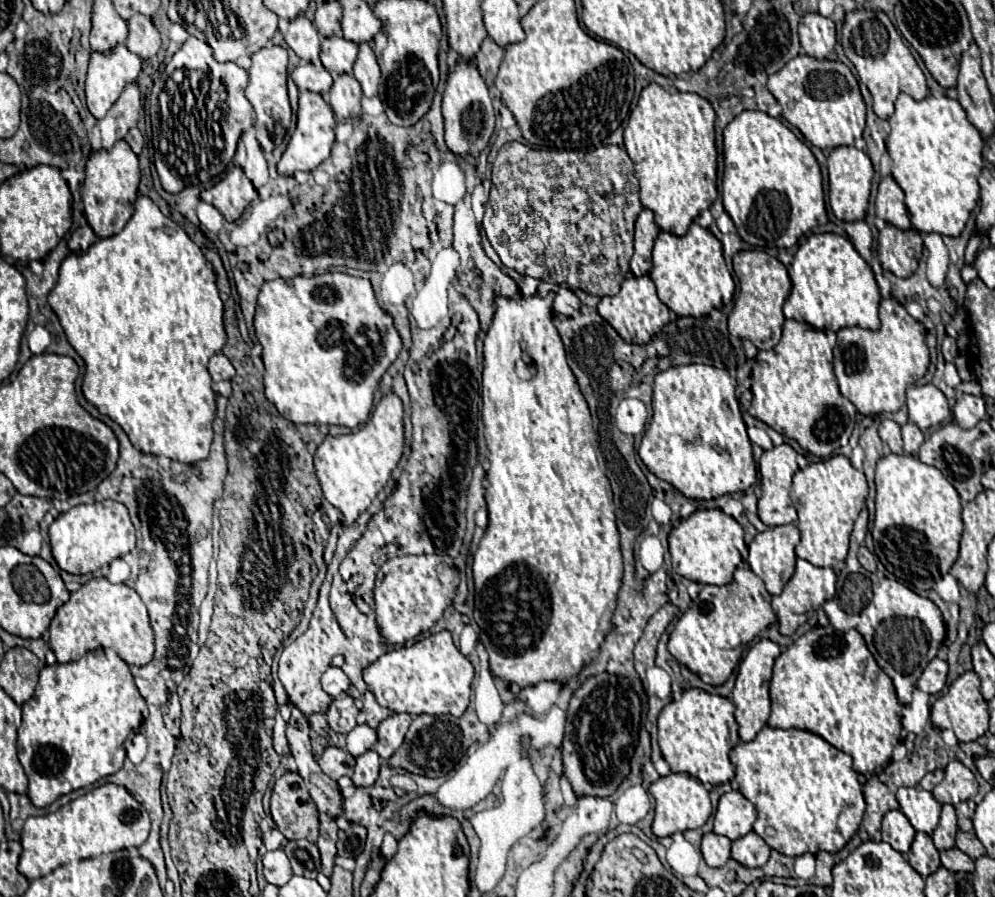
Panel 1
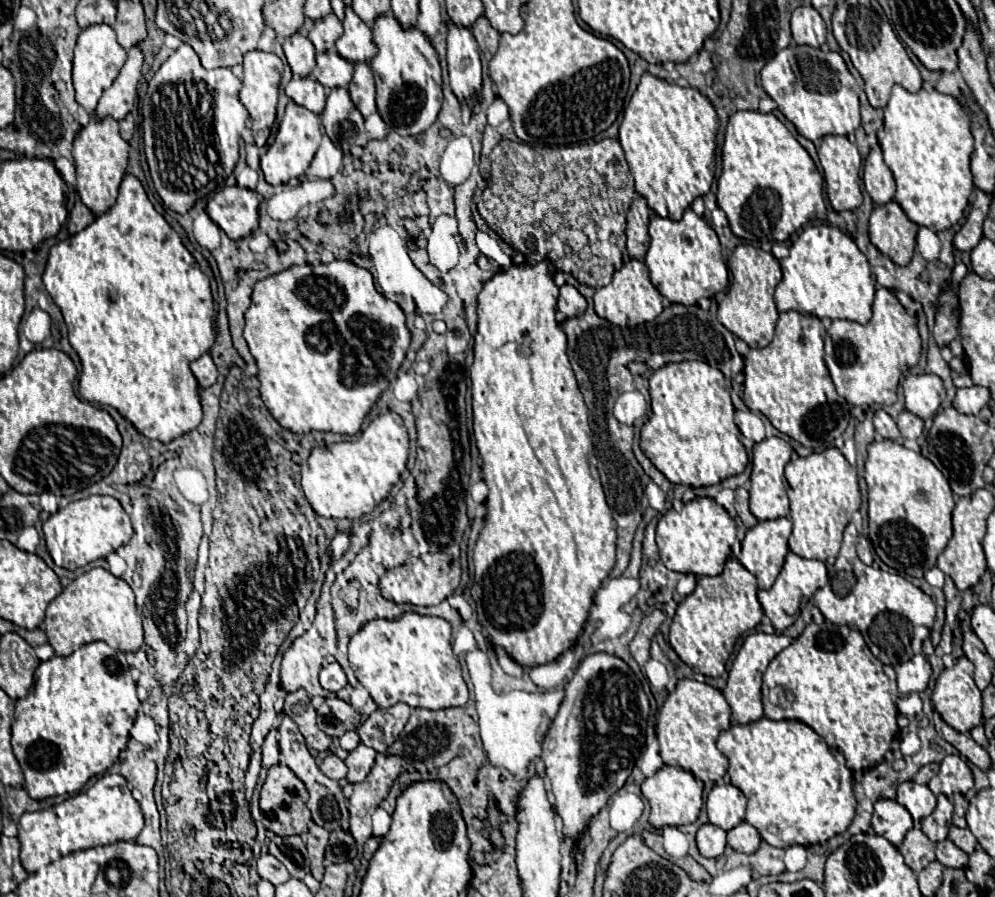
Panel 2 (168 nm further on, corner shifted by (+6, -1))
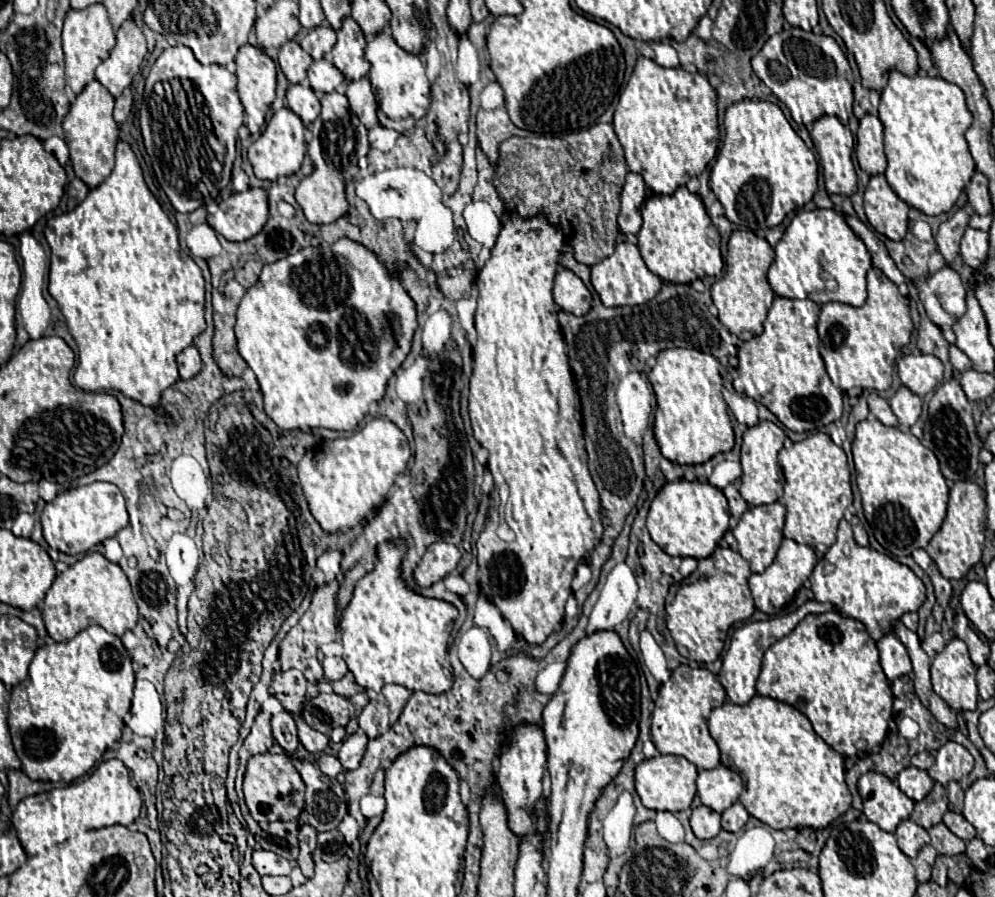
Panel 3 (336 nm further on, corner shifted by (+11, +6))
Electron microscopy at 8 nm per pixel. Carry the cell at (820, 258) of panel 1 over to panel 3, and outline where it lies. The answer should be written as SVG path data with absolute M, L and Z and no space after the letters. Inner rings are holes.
M813 209L797 213L787 225L781 241L775 247L775 259L769 267L769 285L777 295L789 299L811 299L819 305L829 301L839 301L853 307L861 307L867 299L865 275L869 269L871 269L871 255L865 249L863 241L847 225L843 213L835 209Z

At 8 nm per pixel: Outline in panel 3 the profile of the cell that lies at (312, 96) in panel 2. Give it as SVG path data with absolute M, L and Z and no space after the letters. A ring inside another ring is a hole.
M291 85L291 89L287 91L287 107L305 123L313 123L319 113L321 113L321 105L317 95L313 93L313 89L309 85Z

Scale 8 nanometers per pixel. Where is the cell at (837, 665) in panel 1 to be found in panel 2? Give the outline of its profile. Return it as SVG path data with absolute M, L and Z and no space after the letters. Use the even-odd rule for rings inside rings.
M824 622L824 624L808 624L804 632L784 648L764 672L762 684L762 704L764 716L768 720L798 720L808 724L816 734L820 734L830 748L836 748L844 754L846 766L854 772L870 770L876 766L884 752L890 750L892 736L898 734L898 688L890 682L884 672L884 664L872 656L866 648L862 634L856 628L842 626L842 644L840 644L840 626Z

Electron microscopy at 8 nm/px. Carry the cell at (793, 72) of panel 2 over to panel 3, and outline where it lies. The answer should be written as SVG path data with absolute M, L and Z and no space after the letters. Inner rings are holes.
M791 27L769 37L763 49L751 59L755 75L787 105L791 117L811 129L813 121L823 115L835 115L843 123L851 115L853 103L853 71L837 41L827 35L807 33Z

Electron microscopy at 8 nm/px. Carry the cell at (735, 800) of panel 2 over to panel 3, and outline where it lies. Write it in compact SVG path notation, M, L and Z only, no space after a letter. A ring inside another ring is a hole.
M725 765L699 771L697 795L703 805L711 807L717 813L723 813L727 807L737 803L741 789L743 789L743 781L739 773L731 771Z

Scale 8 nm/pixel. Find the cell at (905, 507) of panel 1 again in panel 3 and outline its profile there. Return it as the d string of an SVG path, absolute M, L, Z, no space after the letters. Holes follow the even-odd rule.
M865 419L857 423L853 461L865 517L879 545L893 557L905 557L913 549L925 547L945 519L949 497L935 453L923 447L913 433L881 425L877 419Z

